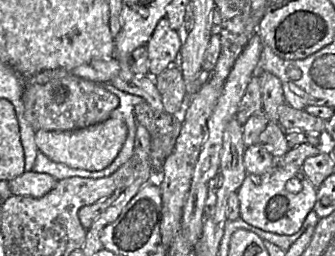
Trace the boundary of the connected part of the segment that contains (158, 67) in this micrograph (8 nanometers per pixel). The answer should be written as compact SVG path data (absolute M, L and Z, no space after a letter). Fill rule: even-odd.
M162 18L145 46L148 53L148 75L156 78L170 66L176 65L181 47L178 32L170 27L166 18Z

